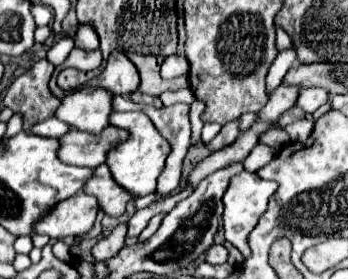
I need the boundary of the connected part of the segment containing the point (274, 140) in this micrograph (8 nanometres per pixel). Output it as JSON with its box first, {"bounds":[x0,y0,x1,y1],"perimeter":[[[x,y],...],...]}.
{"bounds":[261,128,289,148],"perimeter":[[[271,128],[269,132],[265,132],[265,136],[261,138],[261,142],[267,144],[267,146],[271,146],[271,148],[281,148],[283,144],[289,142],[289,136],[281,128]]]}

